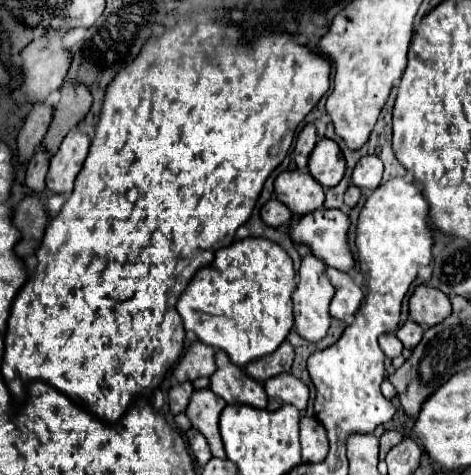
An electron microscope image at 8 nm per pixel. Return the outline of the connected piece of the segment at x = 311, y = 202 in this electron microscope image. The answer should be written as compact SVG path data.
M284 171L274 181L276 199L290 207L296 215L308 215L322 207L324 191L322 185L304 171Z

